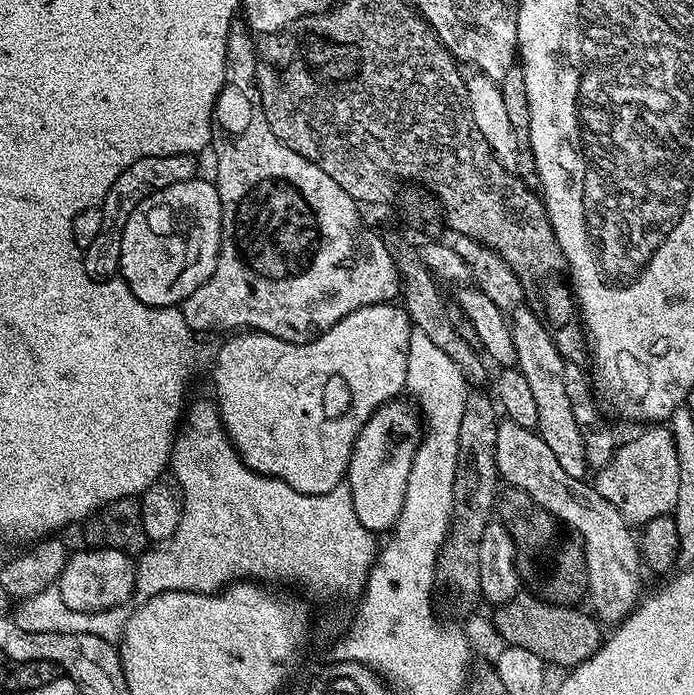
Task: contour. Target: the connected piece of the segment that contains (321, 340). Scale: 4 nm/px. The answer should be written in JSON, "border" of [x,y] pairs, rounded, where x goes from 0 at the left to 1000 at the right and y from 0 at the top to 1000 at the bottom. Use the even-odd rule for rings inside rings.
{"border":[[[575,436],[522,440],[463,478],[445,495],[419,495],[382,478],[352,475],[327,485],[311,512],[308,574],[329,630],[352,669],[393,685],[442,714],[470,711],[497,695],[507,643],[545,587],[572,574],[585,558],[588,499],[597,473]]]}

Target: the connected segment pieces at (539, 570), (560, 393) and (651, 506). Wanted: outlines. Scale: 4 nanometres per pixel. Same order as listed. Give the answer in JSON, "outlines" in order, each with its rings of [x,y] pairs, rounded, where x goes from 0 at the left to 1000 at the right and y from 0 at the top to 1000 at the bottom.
{"outlines":[[[[728,701],[718,714],[718,748],[738,770],[744,787],[744,819],[759,850],[790,869],[830,872],[847,855],[847,822],[841,784],[808,750],[775,728],[745,702]]],[[[751,440],[738,445],[735,465],[741,481],[741,504],[744,505],[742,528],[748,529],[749,537],[758,544],[769,571],[769,580],[775,583],[775,607],[771,620],[778,623],[781,636],[787,636],[787,642],[793,642],[798,660],[810,669],[810,676],[816,676],[816,682],[834,691],[843,689],[849,683],[850,675],[844,659],[844,642],[839,636],[840,620],[833,613],[833,607],[827,607],[827,594],[821,590],[821,573],[816,567],[813,551],[816,519],[810,515],[810,509],[804,509],[804,498],[798,498],[798,492],[793,492],[793,481],[787,475],[787,469],[767,450],[765,443]]],[[[934,613],[929,622],[918,624],[912,633],[892,640],[888,652],[879,659],[873,672],[863,675],[857,701],[869,705],[870,714],[893,735],[906,755],[927,757],[948,742],[961,742],[970,735],[977,722],[977,652],[973,646],[971,630],[961,614]]]]}

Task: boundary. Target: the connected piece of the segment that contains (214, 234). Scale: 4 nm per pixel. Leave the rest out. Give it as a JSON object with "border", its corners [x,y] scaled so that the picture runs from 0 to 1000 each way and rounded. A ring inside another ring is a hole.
{"border":[[[278,256],[268,262],[256,262],[251,268],[239,268],[232,276],[216,279],[206,288],[199,298],[195,299],[184,311],[182,325],[176,331],[176,371],[173,373],[171,396],[187,412],[187,417],[193,423],[193,429],[199,429],[199,435],[205,435],[218,443],[251,443],[264,439],[268,429],[274,429],[274,423],[280,423],[280,417],[285,417],[285,412],[291,412],[303,400],[303,394],[308,394],[311,378],[314,377],[314,365],[317,364],[317,332],[320,331],[320,296],[314,285],[314,273],[310,263],[304,258],[288,259],[290,256]]]}

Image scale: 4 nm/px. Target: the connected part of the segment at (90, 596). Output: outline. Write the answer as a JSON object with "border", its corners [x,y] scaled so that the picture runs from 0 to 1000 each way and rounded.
{"border":[[[122,787],[122,794],[105,793],[89,820],[84,845],[89,866],[101,878],[118,878],[134,883],[163,875],[171,869],[183,871],[196,849],[196,812],[192,801],[171,788]]]}

